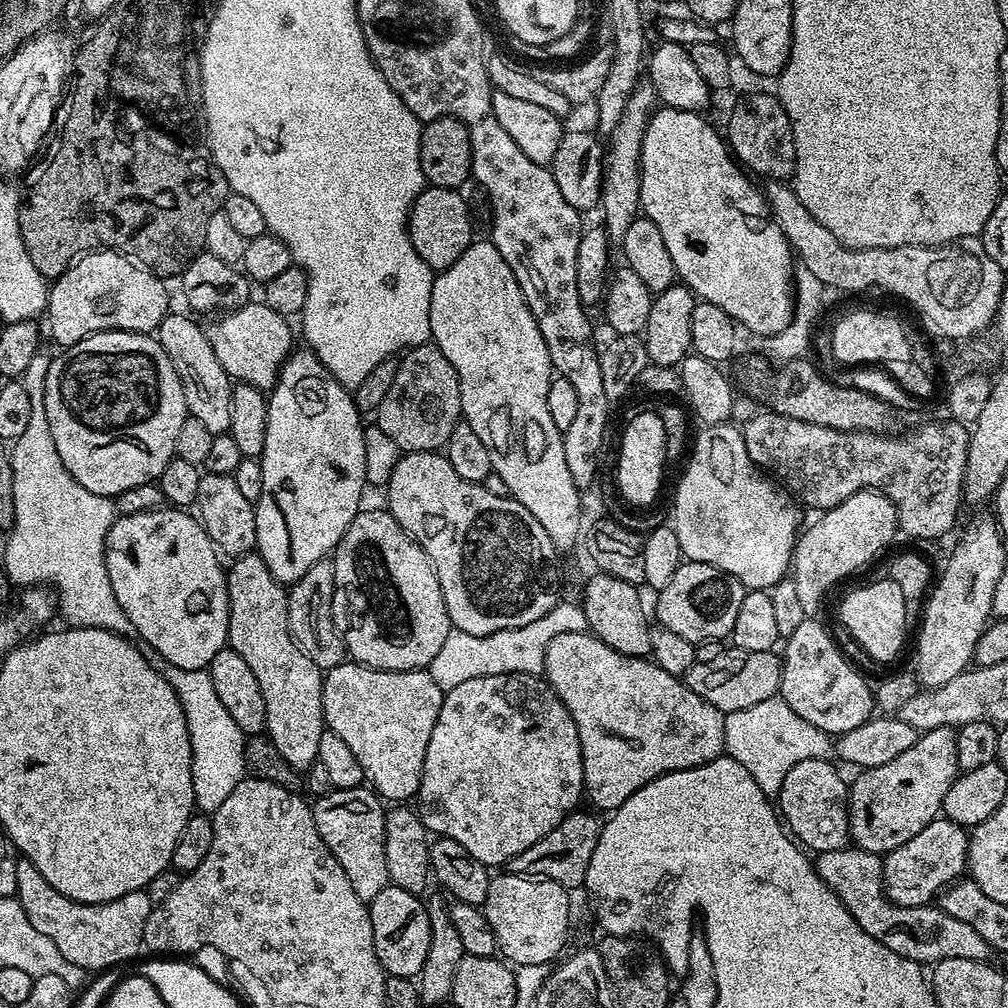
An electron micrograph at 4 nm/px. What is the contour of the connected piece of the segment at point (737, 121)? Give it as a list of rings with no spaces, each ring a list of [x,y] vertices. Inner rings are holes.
[[[752,92],[749,96],[742,97],[728,116],[726,143],[733,157],[749,173],[757,172],[760,176],[768,176],[764,178],[772,182],[784,182],[796,174],[794,130],[779,95]]]

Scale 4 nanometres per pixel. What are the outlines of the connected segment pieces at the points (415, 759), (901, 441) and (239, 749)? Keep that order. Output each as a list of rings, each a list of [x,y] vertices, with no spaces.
[[[345,662],[327,669],[324,676],[324,722],[327,731],[338,734],[350,746],[354,758],[362,766],[362,774],[381,801],[408,802],[420,791],[426,746],[438,722],[445,692],[434,682],[426,670],[414,672],[380,672],[364,664]]]
[[[775,410],[754,414],[743,421],[742,431],[746,451],[765,473],[771,474],[792,494],[801,505],[809,504],[815,510],[827,510],[838,506],[855,492],[875,490],[895,504],[898,528],[908,536],[921,536],[928,540],[940,536],[952,528],[960,512],[964,495],[964,475],[968,457],[969,429],[957,420],[944,418],[941,424],[924,424],[909,436],[881,434],[879,432],[843,432],[810,422],[782,416]]]
[[[164,664],[162,671],[166,682],[174,686],[174,694],[182,702],[182,710],[186,714],[188,733],[190,734],[190,750],[192,751],[192,781],[194,782],[194,798],[196,808],[201,813],[211,814],[226,802],[230,790],[245,779],[244,742],[246,734],[230,718],[226,706],[218,699],[214,691],[214,682],[207,670],[182,670],[173,664]]]

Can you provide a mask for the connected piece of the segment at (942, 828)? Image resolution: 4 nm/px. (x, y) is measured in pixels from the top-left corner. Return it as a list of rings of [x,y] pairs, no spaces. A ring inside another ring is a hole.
[[[937,818],[930,822],[930,826],[926,826],[926,830],[914,834],[910,842],[898,846],[898,850],[887,853],[884,856],[884,883],[889,898],[898,906],[907,908],[931,905],[949,884],[955,884],[965,875],[968,866],[968,838],[969,833],[961,824],[955,824],[947,818]]]

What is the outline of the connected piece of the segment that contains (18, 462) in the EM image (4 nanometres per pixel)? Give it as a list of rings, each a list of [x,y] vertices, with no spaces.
[[[41,354],[26,366],[22,382],[26,386],[26,394],[30,394],[30,423],[25,432],[10,444],[12,469],[14,470],[14,522],[7,533],[8,545],[4,548],[2,569],[13,585],[47,586],[56,594],[58,612],[65,616],[69,625],[77,628],[101,628],[110,630],[128,640],[137,639],[136,627],[130,618],[126,618],[126,610],[118,606],[118,598],[114,598],[114,586],[110,586],[108,571],[104,565],[104,543],[110,526],[118,515],[115,503],[107,496],[90,494],[86,486],[82,486],[62,466],[62,458],[58,458],[58,449],[54,446],[54,438],[50,438],[50,422],[46,418],[46,374],[52,365],[53,357]]]

